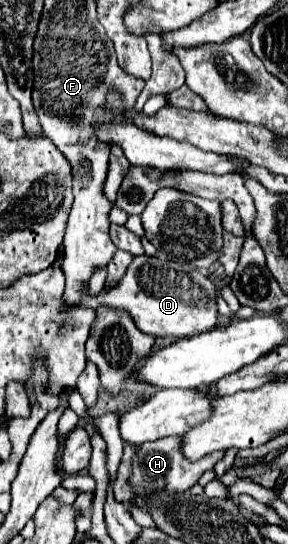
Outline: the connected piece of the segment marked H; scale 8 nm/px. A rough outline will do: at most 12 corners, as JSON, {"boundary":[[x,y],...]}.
{"boundary":[[181,437],[139,447],[135,495],[157,489],[183,493],[225,451],[199,461],[183,455]]}

